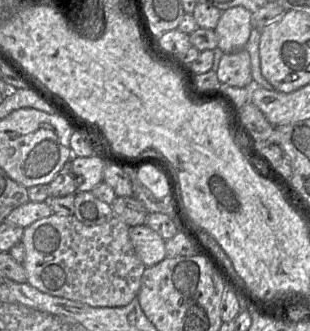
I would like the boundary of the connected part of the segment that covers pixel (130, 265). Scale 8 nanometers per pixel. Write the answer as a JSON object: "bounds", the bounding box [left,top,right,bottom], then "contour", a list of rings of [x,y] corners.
{"bounds":[21,213,146,307],"contour":[[[52,213],[50,216],[42,218],[33,222],[31,225],[24,228],[21,243],[24,245],[25,257],[23,261],[23,267],[27,275],[27,283],[35,287],[43,293],[47,293],[53,296],[67,298],[75,300],[92,307],[122,307],[128,305],[138,295],[141,278],[146,266],[137,256],[134,247],[129,237],[129,226],[126,225],[118,217],[113,216],[111,220],[106,223],[96,226],[86,226],[80,222],[74,215],[61,215]]]}

